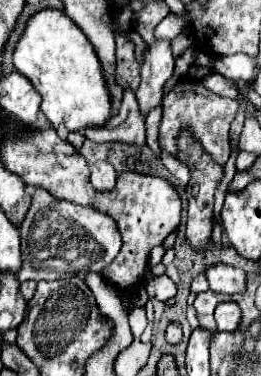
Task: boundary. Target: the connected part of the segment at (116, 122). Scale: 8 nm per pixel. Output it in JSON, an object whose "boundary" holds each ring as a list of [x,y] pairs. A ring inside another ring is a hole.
{"boundary":[[[125,88],[119,114],[111,116],[99,130],[97,126],[83,128],[83,134],[93,142],[145,142],[145,118],[139,114],[135,92]]]}

